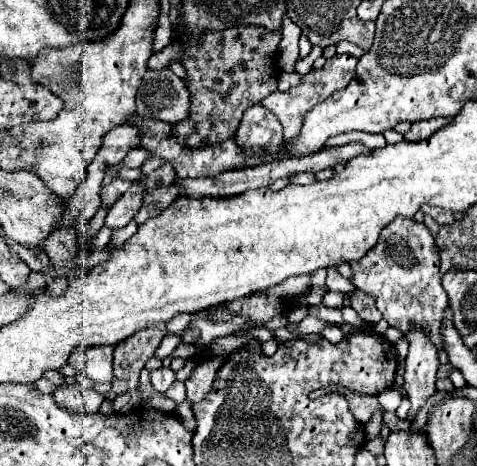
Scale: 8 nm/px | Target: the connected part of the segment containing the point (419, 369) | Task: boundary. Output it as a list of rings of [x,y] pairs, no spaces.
[[[412,330],[412,334],[404,334],[404,336],[408,340],[404,390],[412,404],[408,420],[414,422],[418,410],[426,404],[426,398],[434,394],[434,382],[438,372],[438,352],[436,352],[436,346],[428,342],[428,334],[424,334],[424,330]]]

